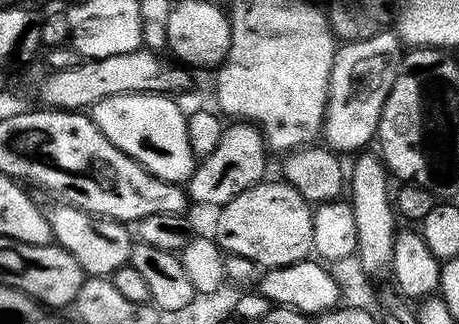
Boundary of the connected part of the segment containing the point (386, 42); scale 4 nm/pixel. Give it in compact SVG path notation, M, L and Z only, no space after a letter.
M387 28L371 38L351 40L340 45L335 63L331 66L323 129L324 143L334 152L357 154L368 149L369 143L374 143L379 118L401 67L404 52L404 45L396 31Z

